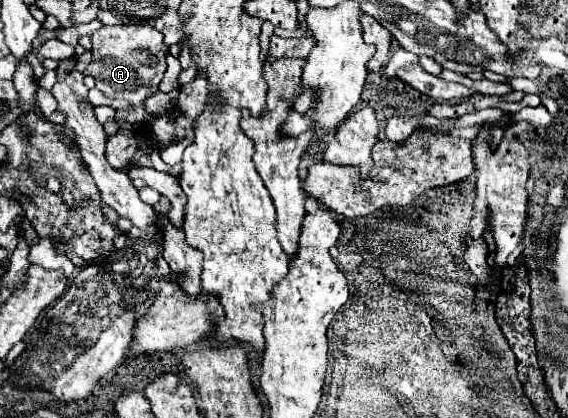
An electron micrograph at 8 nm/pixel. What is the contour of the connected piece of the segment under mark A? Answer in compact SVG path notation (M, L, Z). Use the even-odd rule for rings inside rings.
M135 24L101 26L99 30L95 30L91 34L91 44L93 44L93 48L91 48L93 66L95 66L93 74L97 76L95 88L101 90L109 98L123 98L123 100L131 102L131 110L119 110L115 120L119 122L121 128L127 128L127 130L135 130L135 128L143 126L149 120L149 114L143 108L143 100L157 92L157 86L159 86L159 82L165 74L165 68L167 68L167 44L163 42L163 34L149 24L141 24L141 26L135 26Z

